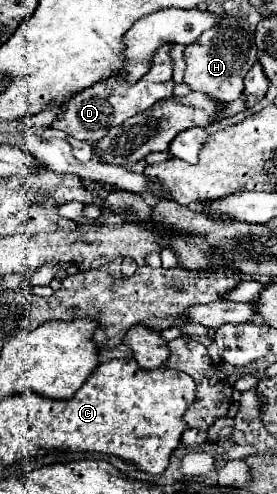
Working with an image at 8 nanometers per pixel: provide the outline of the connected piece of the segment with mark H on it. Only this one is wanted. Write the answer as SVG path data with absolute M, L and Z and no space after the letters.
M224 17L220 21L220 25L204 31L194 43L186 45L184 59L186 59L184 83L192 91L200 91L200 93L208 95L218 105L232 103L244 91L244 83L242 83L244 75L258 61L254 33L252 33L248 21L244 21L240 17Z

